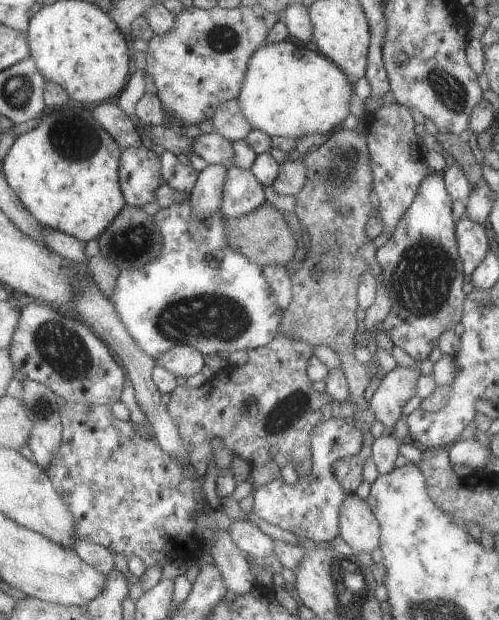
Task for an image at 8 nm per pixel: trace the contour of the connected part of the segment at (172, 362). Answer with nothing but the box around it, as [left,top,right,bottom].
[157,344,206,380]

